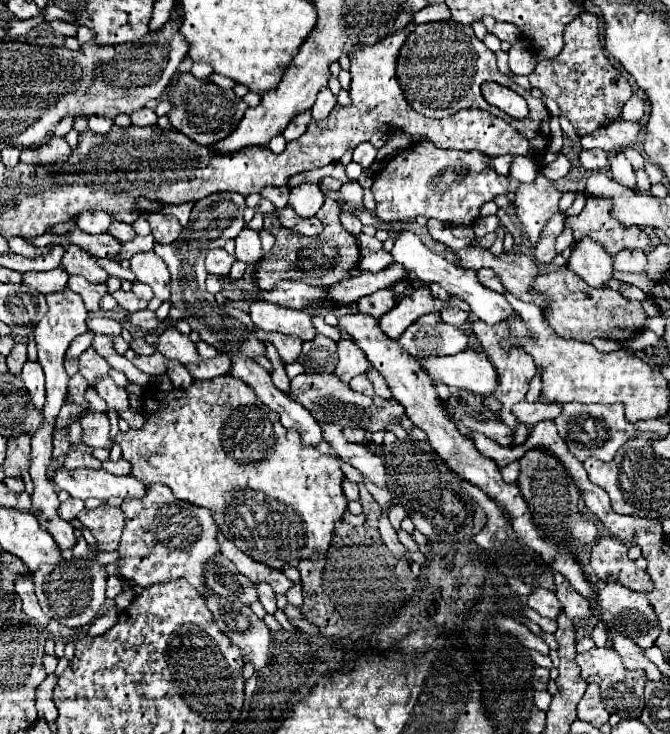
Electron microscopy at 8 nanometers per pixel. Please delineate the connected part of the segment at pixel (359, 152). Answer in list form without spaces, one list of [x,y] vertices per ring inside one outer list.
[[[361,142],[353,152],[353,160],[357,164],[361,164],[363,168],[369,168],[373,164],[373,160],[375,160],[375,154],[377,154],[377,150],[375,150],[375,146],[371,142]]]

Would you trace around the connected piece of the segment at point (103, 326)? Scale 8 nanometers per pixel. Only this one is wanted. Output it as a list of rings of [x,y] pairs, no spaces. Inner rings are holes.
[[[88,313],[87,325],[91,330],[95,330],[95,333],[107,334],[111,336],[111,338],[121,336],[122,326],[120,323],[107,317]],[[95,322],[97,322],[97,324],[95,324]]]

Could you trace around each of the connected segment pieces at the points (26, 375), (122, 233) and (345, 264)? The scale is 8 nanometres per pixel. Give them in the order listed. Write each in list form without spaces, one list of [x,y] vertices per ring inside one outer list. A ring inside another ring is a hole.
[[[25,362],[23,372],[21,372],[21,380],[25,382],[25,386],[31,394],[35,408],[41,412],[45,406],[45,376],[41,372],[41,364],[39,362]]]
[[[113,222],[111,228],[109,228],[109,234],[115,236],[119,242],[127,242],[127,240],[131,240],[131,238],[137,236],[135,230],[133,230],[133,226],[127,224],[127,222]]]
[[[325,198],[325,204],[317,212],[323,222],[323,232],[317,236],[301,236],[297,232],[289,234],[289,248],[273,246],[271,252],[255,268],[255,284],[259,288],[273,288],[277,280],[305,280],[307,284],[319,284],[319,278],[327,276],[333,262],[339,262],[341,272],[349,272],[359,262],[359,244],[353,234],[349,234],[339,222],[339,206],[333,198]]]

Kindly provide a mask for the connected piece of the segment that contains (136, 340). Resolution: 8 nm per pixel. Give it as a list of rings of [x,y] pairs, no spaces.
[[[133,336],[133,340],[131,340],[131,344],[129,344],[137,354],[141,354],[141,356],[147,356],[147,354],[153,354],[155,352],[155,346],[149,346],[141,336]]]

